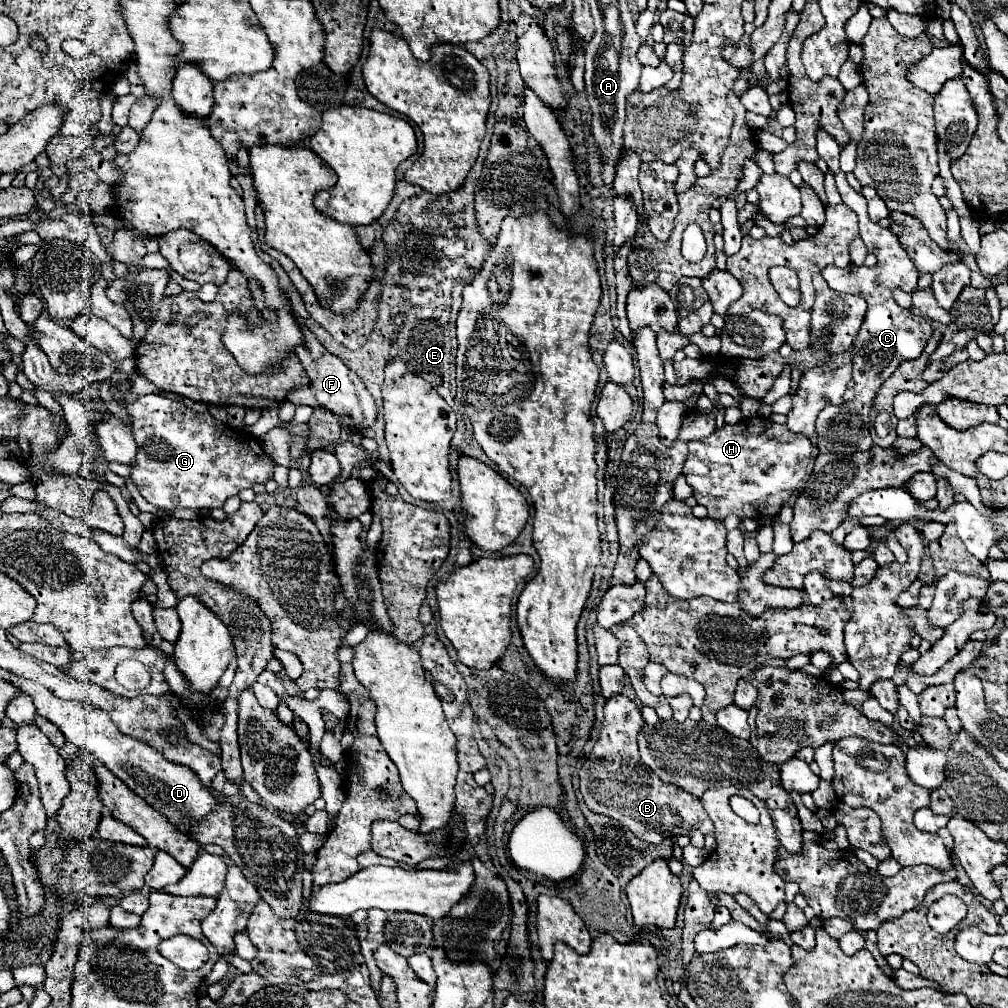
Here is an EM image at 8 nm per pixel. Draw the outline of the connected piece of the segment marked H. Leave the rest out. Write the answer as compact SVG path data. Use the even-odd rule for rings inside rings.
M748 418L748 422L739 422L716 428L714 433L704 440L692 440L688 444L688 458L684 460L682 474L686 482L694 488L694 498L700 506L708 510L710 518L724 520L734 514L738 518L756 518L756 520L774 520L780 514L784 502L804 484L808 468L812 466L812 442L806 436L790 432L784 424L776 424L768 418Z

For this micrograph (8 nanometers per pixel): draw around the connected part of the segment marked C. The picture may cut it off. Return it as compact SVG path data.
M818 128L818 136L816 136L816 150L818 156L828 164L830 172L834 174L838 192L842 196L842 200L846 202L846 206L850 206L856 214L858 214L858 222L860 222L860 236L868 248L870 254L874 254L878 258L876 268L868 268L866 266L854 266L850 264L844 268L836 268L836 266L826 266L822 270L822 278L828 282L828 286L832 290L838 292L846 292L846 294L856 294L862 296L868 302L868 312L866 312L866 320L862 324L862 332L858 334L858 340L854 342L854 390L856 390L856 398L866 406L872 406L874 396L880 388L880 384L894 372L894 368L904 362L904 360L914 360L922 354L922 350L926 348L930 336L932 336L932 326L924 316L912 314L910 310L898 306L892 298L892 288L900 286L906 292L912 292L917 288L919 272L916 266L912 264L912 260L908 258L908 254L904 252L900 238L890 230L890 228L882 228L880 224L874 224L868 214L866 214L866 198L852 190L850 184L846 182L846 174L840 170L838 166L838 156L840 156L840 146L838 142L822 128Z

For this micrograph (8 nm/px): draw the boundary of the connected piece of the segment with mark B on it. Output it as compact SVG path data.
M614 694L606 702L604 714L606 720L600 738L580 770L580 792L586 806L592 812L622 822L636 838L648 844L658 844L666 836L690 834L692 830L712 834L712 820L706 816L700 800L678 786L662 782L640 762L638 734L642 732L644 718L636 704L622 694Z

